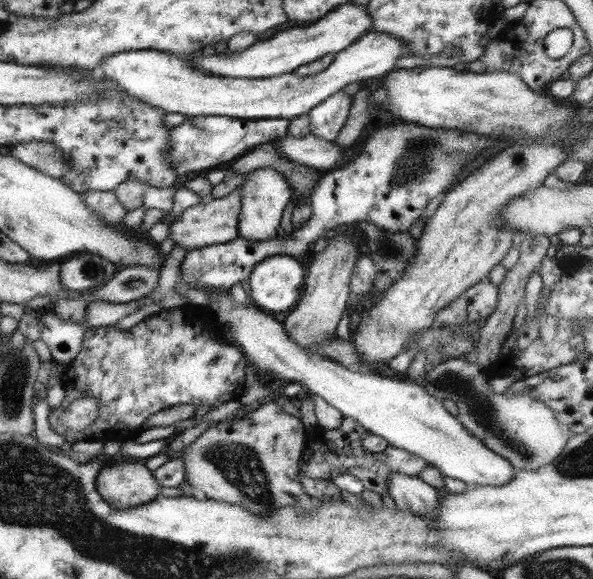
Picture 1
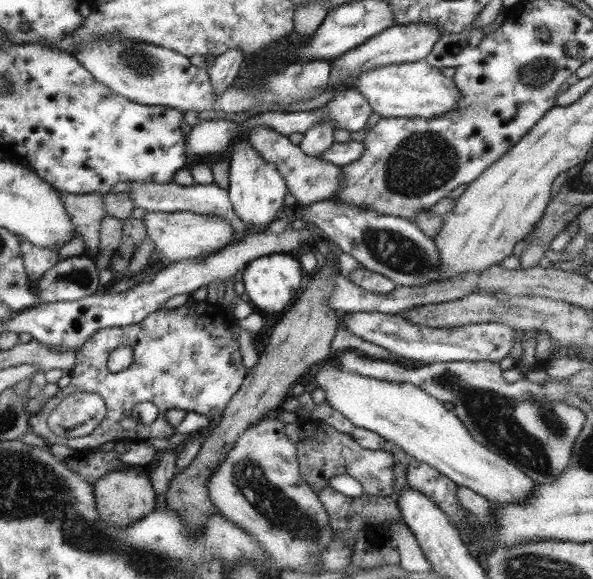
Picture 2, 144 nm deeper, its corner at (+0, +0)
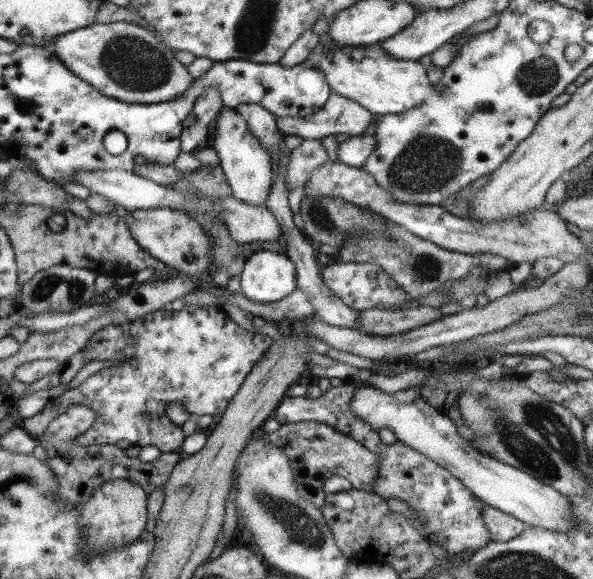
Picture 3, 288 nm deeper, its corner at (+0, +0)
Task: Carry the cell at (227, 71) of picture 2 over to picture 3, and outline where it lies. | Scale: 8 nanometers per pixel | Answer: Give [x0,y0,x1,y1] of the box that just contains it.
[179,86,223,154]

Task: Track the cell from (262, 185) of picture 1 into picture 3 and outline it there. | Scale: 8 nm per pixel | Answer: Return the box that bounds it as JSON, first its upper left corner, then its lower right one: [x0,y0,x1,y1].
[211,108,273,206]

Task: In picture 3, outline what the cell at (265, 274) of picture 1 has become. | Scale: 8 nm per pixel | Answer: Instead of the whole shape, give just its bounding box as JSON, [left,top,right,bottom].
[241,250,297,304]

